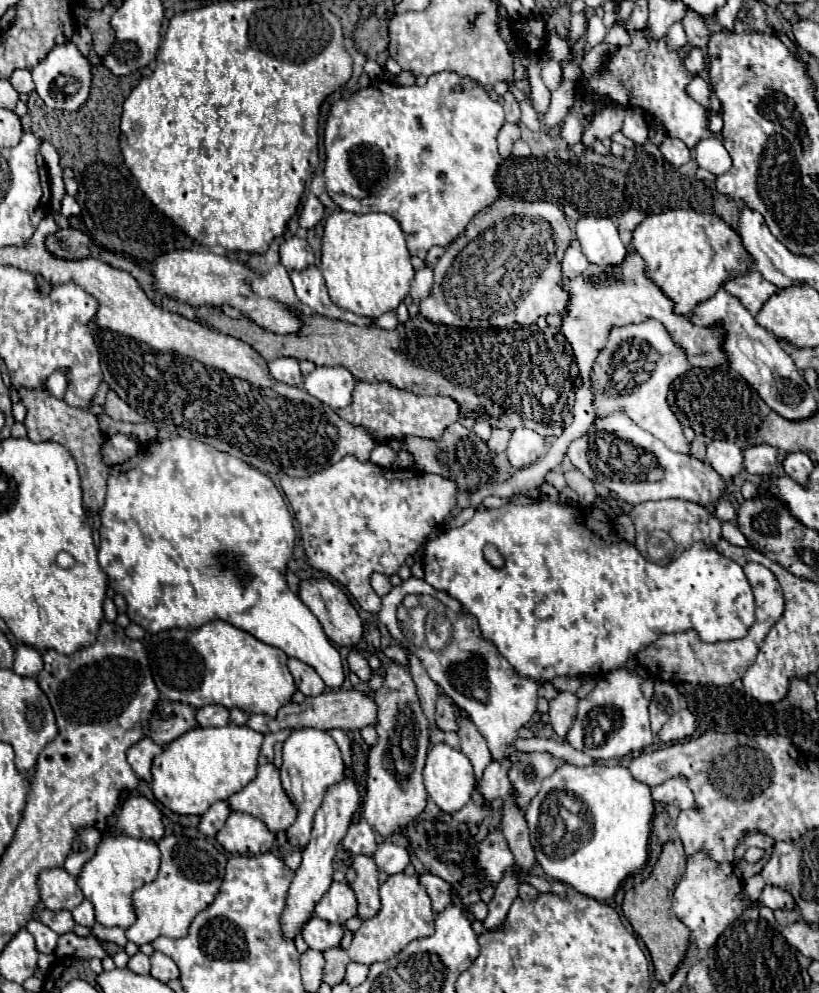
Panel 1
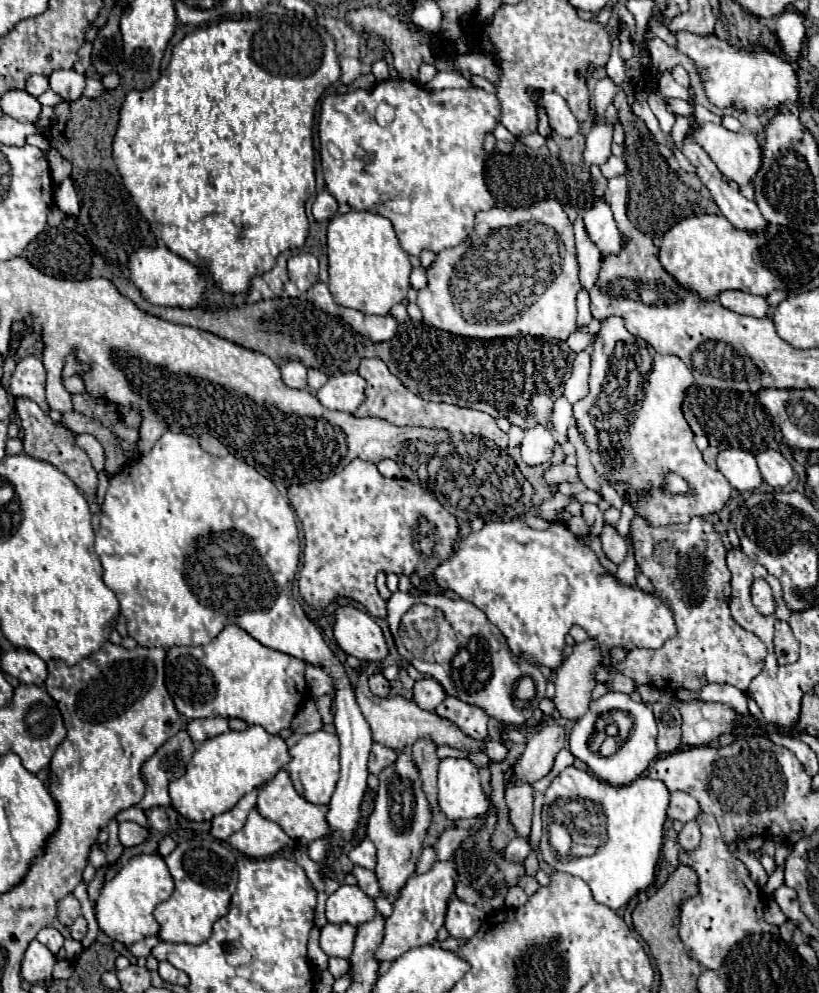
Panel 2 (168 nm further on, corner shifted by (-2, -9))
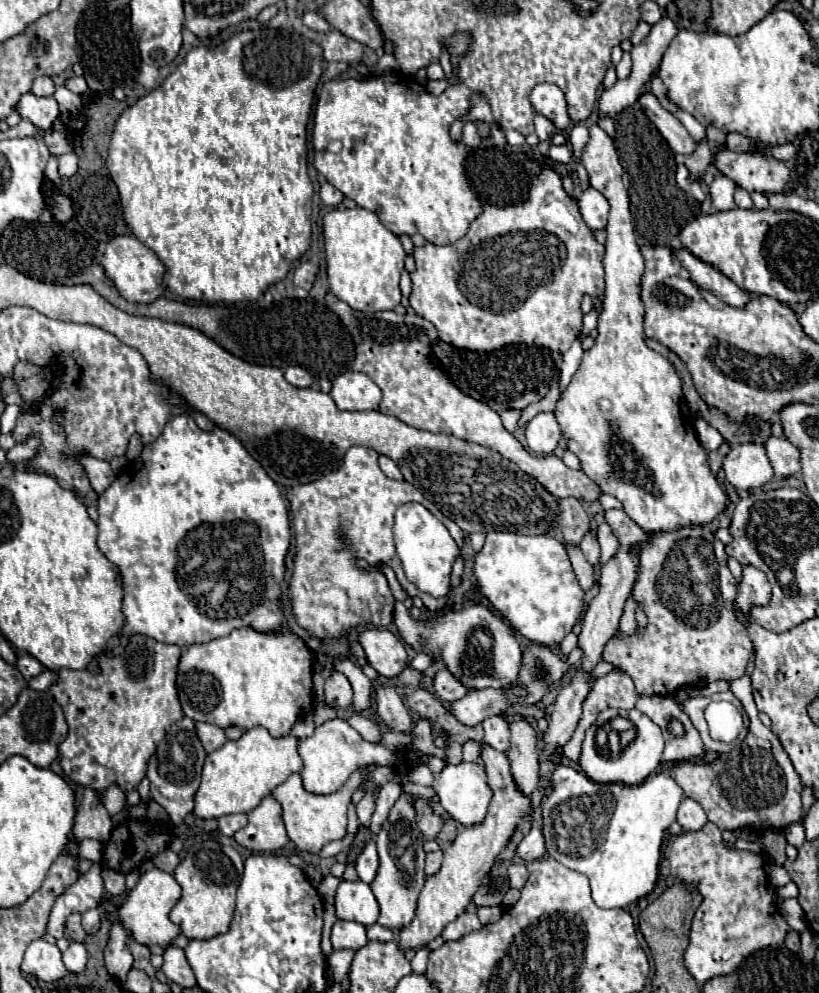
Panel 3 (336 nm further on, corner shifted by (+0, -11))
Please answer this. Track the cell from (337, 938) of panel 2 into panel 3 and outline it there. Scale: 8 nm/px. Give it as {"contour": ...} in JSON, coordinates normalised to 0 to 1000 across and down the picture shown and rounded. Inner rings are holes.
{"contour":[[[411,926],[404,937],[407,957],[436,957],[448,951],[446,933],[438,928],[419,928]]]}

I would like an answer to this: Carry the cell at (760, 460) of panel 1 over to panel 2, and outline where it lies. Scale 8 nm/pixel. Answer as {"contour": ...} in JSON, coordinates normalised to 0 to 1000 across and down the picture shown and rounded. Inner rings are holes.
{"contour":[[[951,453],[929,455],[924,459],[924,465],[927,465],[927,473],[932,477],[932,483],[944,491],[956,491],[971,481],[966,467]]]}

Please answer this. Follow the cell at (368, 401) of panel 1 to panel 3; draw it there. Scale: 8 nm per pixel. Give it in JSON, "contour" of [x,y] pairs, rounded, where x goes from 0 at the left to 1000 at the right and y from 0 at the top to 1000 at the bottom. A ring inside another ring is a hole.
{"contour":[[[404,294],[397,298],[399,308],[419,320],[419,326],[426,330],[431,344],[433,344],[433,365],[431,373],[448,377],[468,395],[463,415],[487,421],[490,425],[524,435],[543,435],[570,445],[580,445],[595,449],[614,461],[629,465],[639,475],[651,479],[670,497],[678,502],[712,502],[712,504],[729,504],[734,493],[731,489],[712,475],[692,471],[680,459],[653,459],[646,457],[612,427],[609,417],[604,417],[590,405],[580,405],[568,397],[560,397],[536,373],[524,363],[526,344],[534,342],[534,332],[514,318],[490,318],[482,314],[463,314],[448,316],[448,334],[446,334],[446,316],[438,312],[429,312],[421,304],[411,302]]]}

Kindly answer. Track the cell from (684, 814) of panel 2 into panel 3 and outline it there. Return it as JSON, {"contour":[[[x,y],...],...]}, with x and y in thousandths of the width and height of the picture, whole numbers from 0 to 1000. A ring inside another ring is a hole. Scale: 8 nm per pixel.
{"contour":[[[834,804],[834,808],[829,810],[829,816],[827,816],[827,828],[836,834],[836,838],[853,836],[863,828],[863,820],[849,806]]]}

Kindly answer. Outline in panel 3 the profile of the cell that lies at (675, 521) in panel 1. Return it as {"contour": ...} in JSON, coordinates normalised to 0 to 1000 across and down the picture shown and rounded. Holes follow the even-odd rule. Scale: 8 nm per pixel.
{"contour":[[[839,530],[827,536],[795,538],[792,544],[783,550],[780,564],[783,572],[775,586],[775,604],[785,610],[792,628],[788,634],[778,634],[773,640],[748,640],[736,655],[736,665],[766,677],[783,701],[819,701],[836,689],[861,691],[875,685],[895,687],[905,683],[922,651],[912,640],[910,630],[897,620],[895,604],[900,584],[888,572],[885,550],[878,544],[871,546],[868,538],[861,536],[858,530]]]}

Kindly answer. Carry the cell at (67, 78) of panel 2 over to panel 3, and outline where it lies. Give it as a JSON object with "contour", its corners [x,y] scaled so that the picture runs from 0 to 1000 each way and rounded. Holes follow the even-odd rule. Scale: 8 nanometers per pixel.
{"contour":[[[89,75],[79,81],[79,89],[84,89],[87,93],[94,93],[94,95],[101,95],[106,91],[106,83],[104,83],[104,79],[96,79]]]}

